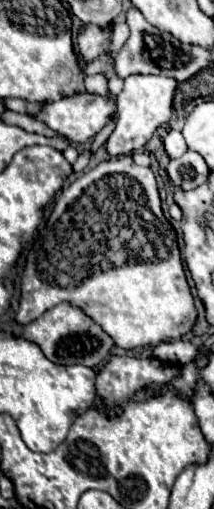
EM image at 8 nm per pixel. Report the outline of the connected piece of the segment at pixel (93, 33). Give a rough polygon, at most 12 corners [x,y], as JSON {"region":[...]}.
{"region":[[86,25],[78,37],[80,55],[90,63],[110,47],[106,29]]}

